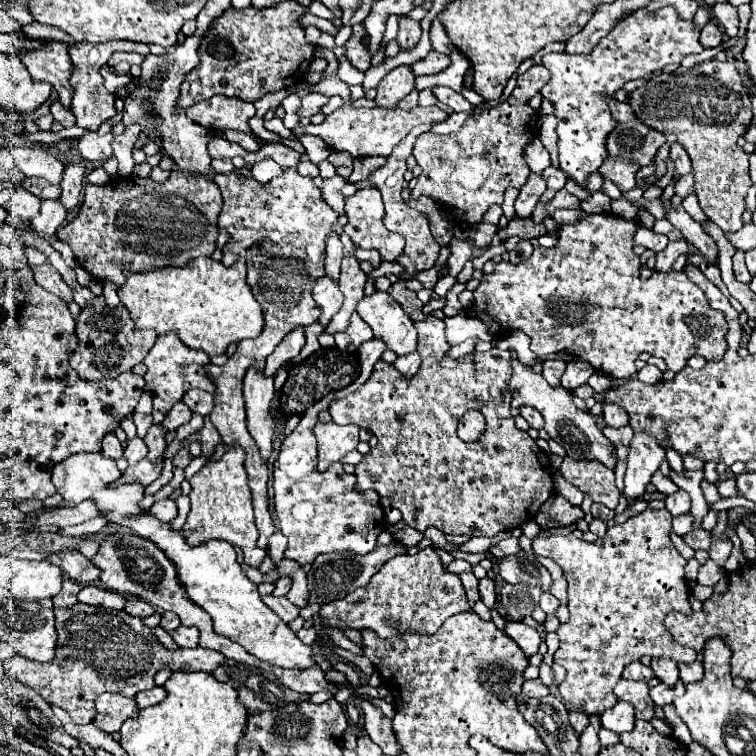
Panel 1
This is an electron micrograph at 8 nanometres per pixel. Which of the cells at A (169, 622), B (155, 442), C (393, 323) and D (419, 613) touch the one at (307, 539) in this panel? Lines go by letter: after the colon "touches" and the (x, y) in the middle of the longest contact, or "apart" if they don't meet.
A: apart
B: apart
C: touches (382, 341)
D: apart

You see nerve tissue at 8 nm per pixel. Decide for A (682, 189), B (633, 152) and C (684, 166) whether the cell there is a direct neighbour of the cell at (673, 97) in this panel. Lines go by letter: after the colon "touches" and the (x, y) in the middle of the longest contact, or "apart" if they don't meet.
A: touches (693, 181)
B: touches (642, 121)
C: touches (686, 153)

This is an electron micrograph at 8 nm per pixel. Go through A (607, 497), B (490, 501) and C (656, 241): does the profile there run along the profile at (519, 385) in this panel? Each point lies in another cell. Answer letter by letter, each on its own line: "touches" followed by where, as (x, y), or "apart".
A: touches (591, 459)
B: touches (509, 375)
C: apart

